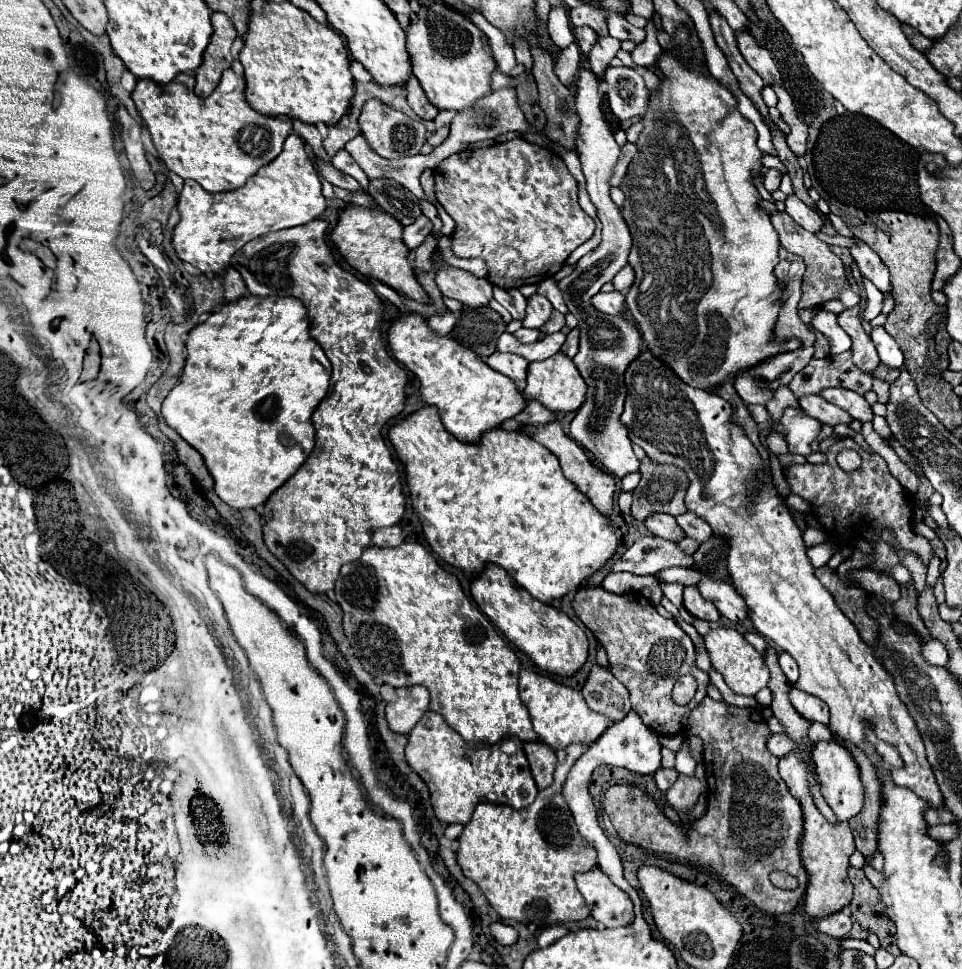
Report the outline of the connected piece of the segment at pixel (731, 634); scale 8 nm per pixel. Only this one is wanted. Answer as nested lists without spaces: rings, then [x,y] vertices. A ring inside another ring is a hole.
[[[713,628],[705,636],[705,648],[711,658],[711,666],[723,676],[725,684],[741,696],[755,696],[769,682],[769,670],[763,662],[763,656],[745,642],[745,638],[731,628]]]

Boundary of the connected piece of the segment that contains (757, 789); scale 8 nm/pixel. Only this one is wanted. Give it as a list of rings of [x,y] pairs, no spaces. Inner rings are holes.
[[[707,696],[689,714],[687,734],[697,734],[705,746],[703,758],[709,786],[707,812],[689,830],[683,830],[657,808],[649,794],[637,786],[615,784],[605,790],[603,808],[611,818],[617,836],[645,850],[669,854],[677,860],[687,860],[697,868],[713,870],[761,912],[775,916],[793,912],[807,888],[807,872],[801,864],[805,822],[799,802],[791,796],[785,780],[779,776],[777,756],[765,746],[769,728],[761,710],[729,706]],[[773,870],[793,874],[799,880],[799,886],[791,892],[775,888],[769,882]]]

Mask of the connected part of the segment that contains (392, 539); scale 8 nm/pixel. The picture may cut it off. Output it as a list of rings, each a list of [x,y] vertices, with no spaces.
[[[389,526],[389,528],[383,528],[383,530],[377,530],[373,534],[373,544],[375,546],[391,546],[391,548],[397,548],[403,544],[403,534],[401,534],[401,528],[399,526]]]

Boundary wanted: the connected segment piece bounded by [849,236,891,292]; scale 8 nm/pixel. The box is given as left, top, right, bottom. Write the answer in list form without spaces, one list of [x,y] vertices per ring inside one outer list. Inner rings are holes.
[[[851,238],[853,246],[849,246],[849,252],[853,256],[853,260],[857,262],[859,270],[863,276],[867,276],[881,292],[889,292],[891,290],[891,280],[889,280],[889,270],[887,266],[881,262],[881,258],[867,246],[863,244],[859,238]]]

